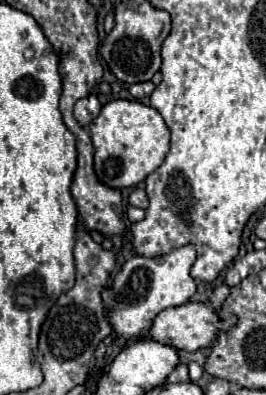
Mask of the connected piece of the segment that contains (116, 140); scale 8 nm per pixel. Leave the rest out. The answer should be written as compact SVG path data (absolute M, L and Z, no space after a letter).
M112 100L104 104L88 128L94 144L94 172L104 186L116 190L144 182L164 162L170 148L170 132L162 116L152 106L136 100Z

